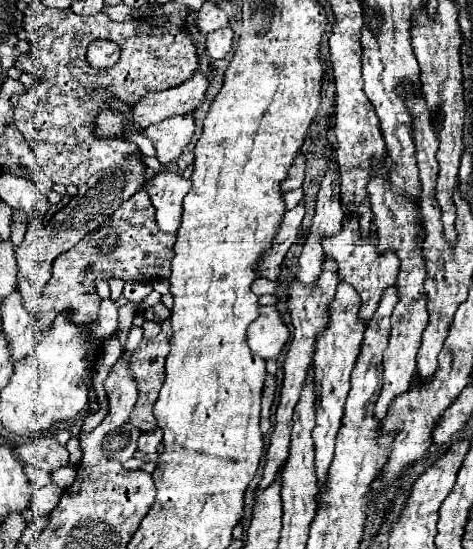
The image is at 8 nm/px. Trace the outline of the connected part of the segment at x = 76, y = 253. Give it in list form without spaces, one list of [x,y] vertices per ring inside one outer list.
[[[138,191],[134,193],[128,201],[124,201],[106,221],[104,225],[100,225],[98,229],[94,229],[92,233],[88,233],[80,243],[76,243],[76,247],[68,249],[66,253],[62,253],[60,257],[54,259],[52,263],[52,279],[46,285],[46,299],[48,299],[48,315],[46,323],[42,323],[40,327],[48,327],[52,323],[52,319],[60,313],[66,313],[70,317],[72,323],[76,325],[84,325],[84,323],[94,323],[98,319],[98,293],[94,287],[96,279],[122,279],[122,281],[142,281],[142,283],[154,283],[158,279],[168,279],[170,277],[170,263],[174,257],[174,247],[176,243],[176,235],[168,235],[168,233],[160,233],[160,229],[156,229],[156,219],[154,219],[154,207],[150,201],[150,195],[146,191]]]

